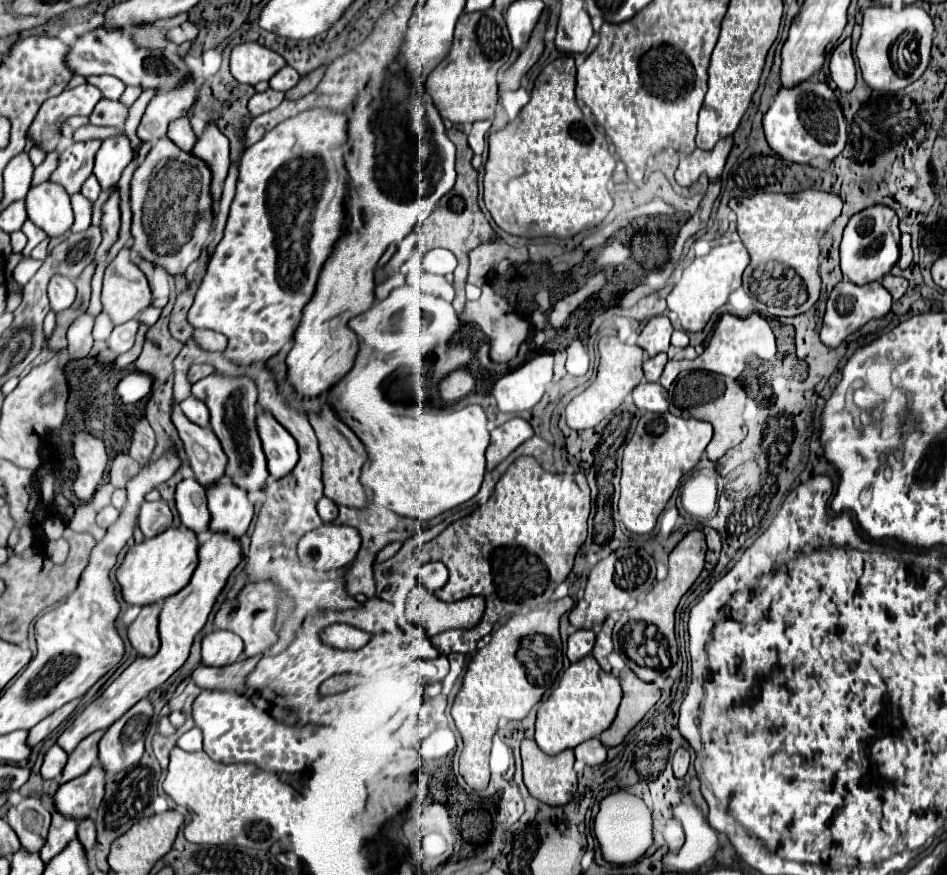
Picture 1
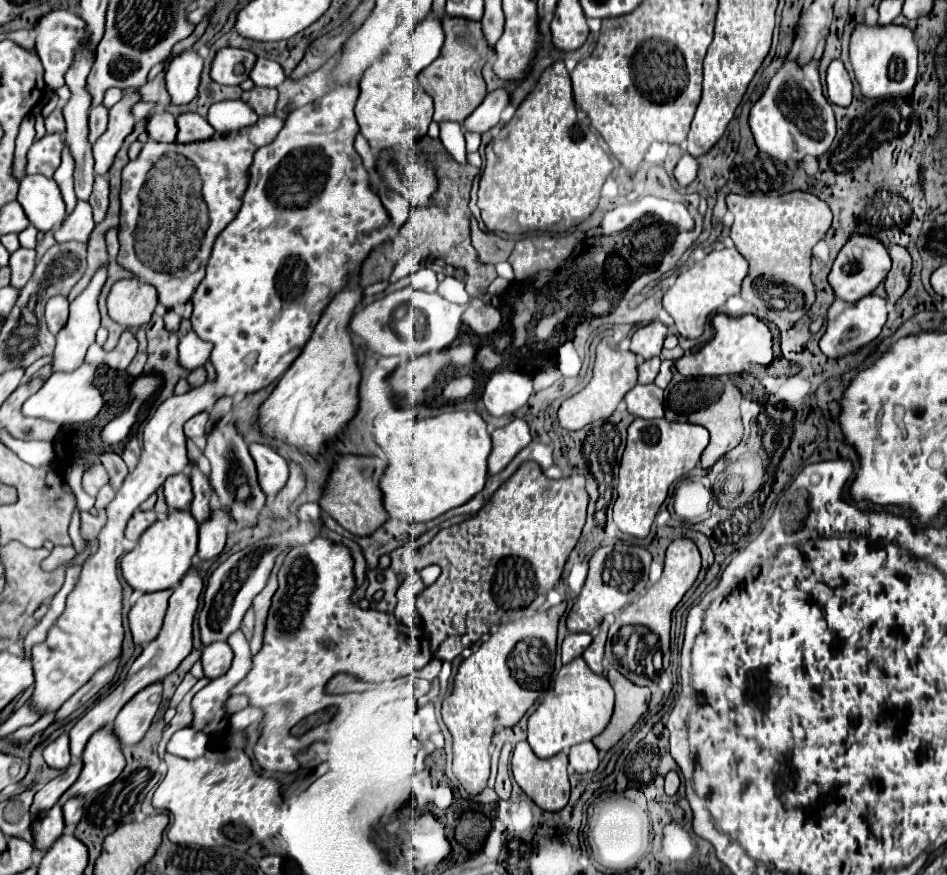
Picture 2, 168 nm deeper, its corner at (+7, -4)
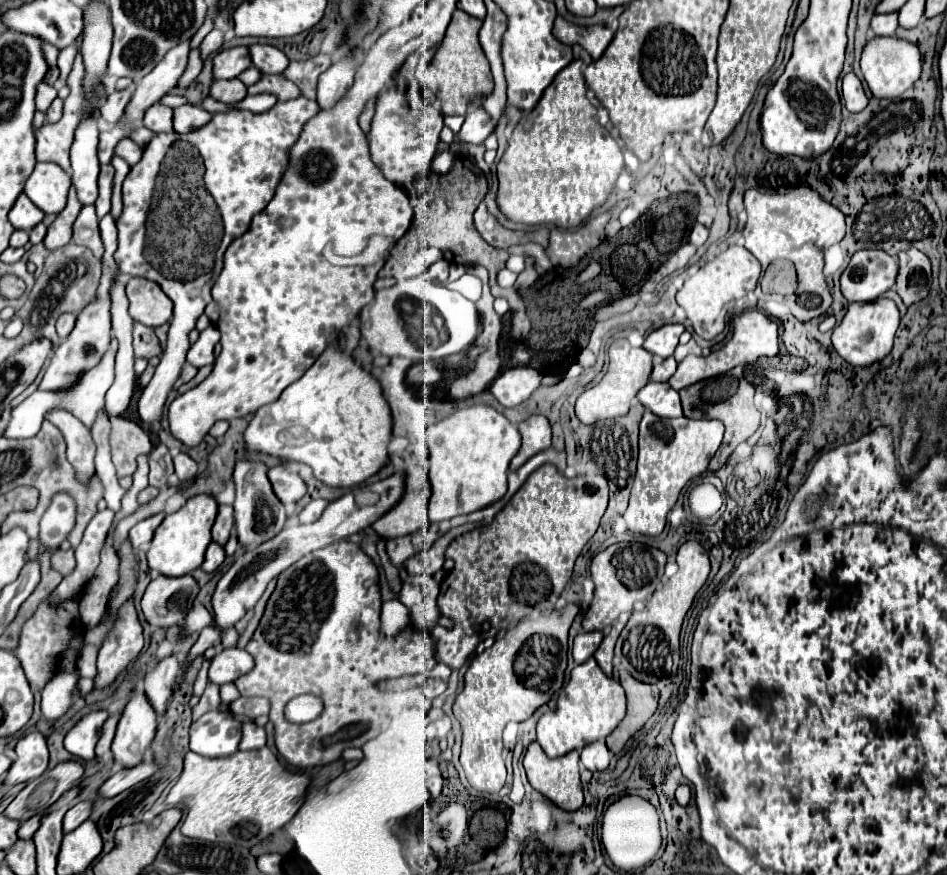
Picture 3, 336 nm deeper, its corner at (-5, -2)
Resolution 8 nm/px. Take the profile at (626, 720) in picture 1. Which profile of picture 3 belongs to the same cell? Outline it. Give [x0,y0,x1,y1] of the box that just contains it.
[606,670,658,754]

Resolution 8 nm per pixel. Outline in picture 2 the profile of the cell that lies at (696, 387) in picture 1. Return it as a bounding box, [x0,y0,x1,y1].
[664,374,742,468]

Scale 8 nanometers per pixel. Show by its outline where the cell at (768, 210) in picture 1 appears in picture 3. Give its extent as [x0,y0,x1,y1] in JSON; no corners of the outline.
[742,185,846,322]

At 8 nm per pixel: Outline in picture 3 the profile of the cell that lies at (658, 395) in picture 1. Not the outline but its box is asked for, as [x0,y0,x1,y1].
[638,382,682,418]

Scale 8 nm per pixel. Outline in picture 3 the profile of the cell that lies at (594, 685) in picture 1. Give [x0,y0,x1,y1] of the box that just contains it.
[538,658,626,758]

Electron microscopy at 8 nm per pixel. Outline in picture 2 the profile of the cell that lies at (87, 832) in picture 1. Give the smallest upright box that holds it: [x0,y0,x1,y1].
[64,796,84,832]

